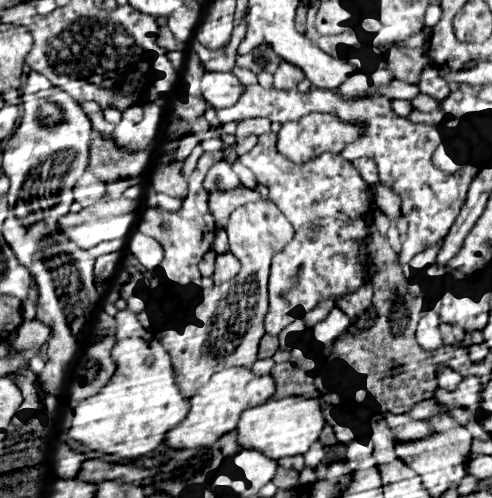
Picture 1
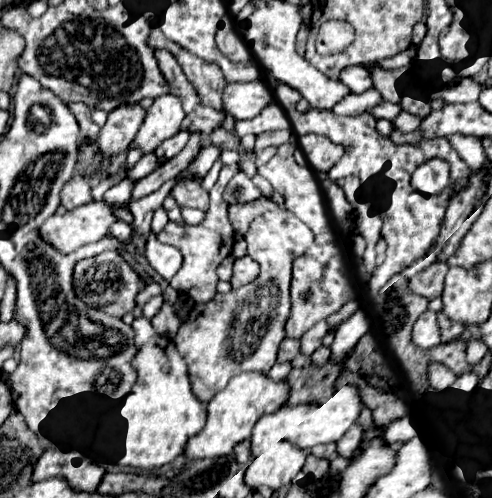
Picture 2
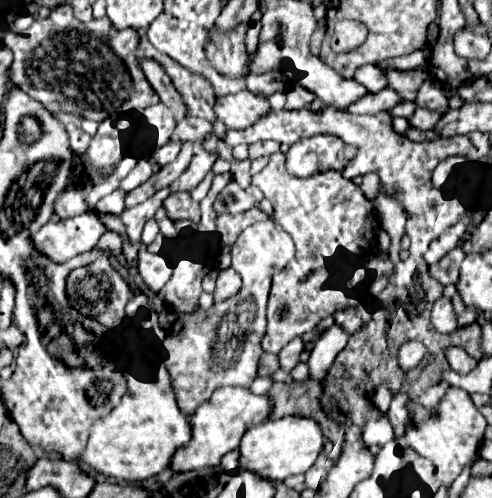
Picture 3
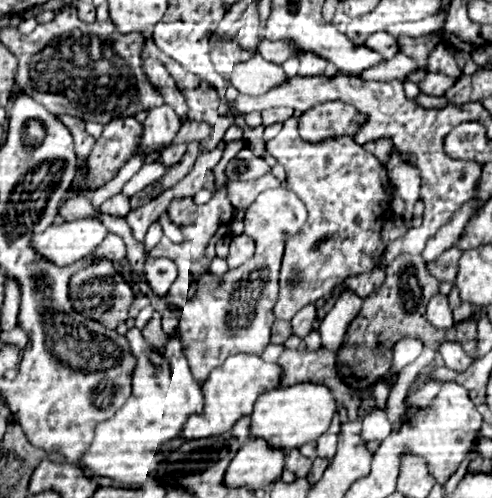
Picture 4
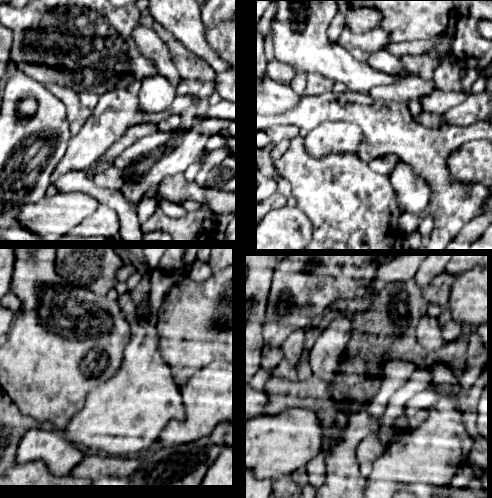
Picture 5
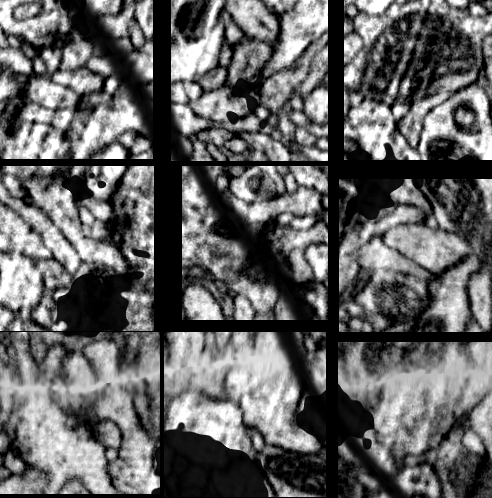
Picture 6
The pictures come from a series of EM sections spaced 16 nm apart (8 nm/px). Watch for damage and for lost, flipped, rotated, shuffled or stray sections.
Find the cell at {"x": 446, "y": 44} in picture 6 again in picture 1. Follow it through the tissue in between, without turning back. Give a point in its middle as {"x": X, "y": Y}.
{"x": 113, "y": 57}

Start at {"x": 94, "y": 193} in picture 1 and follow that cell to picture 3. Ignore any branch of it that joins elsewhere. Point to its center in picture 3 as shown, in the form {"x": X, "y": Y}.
{"x": 73, "y": 204}

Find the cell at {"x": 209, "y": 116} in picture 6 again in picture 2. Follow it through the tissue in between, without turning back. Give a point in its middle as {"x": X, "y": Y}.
{"x": 246, "y": 100}

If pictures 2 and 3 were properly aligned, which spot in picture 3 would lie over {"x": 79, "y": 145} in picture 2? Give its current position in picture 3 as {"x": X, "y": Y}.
{"x": 70, "y": 155}

